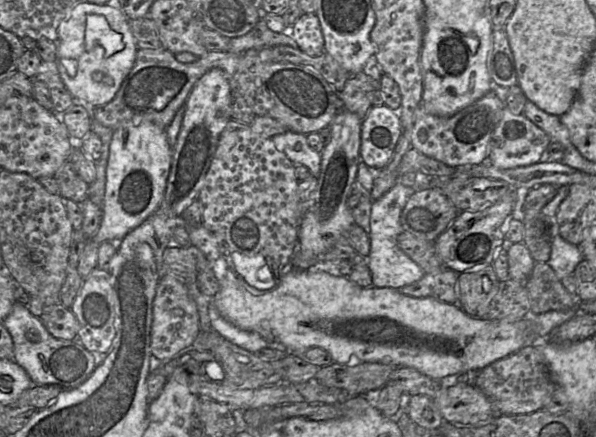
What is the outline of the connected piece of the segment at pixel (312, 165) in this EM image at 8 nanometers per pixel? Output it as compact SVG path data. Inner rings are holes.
M287 131L272 137L272 141L276 148L283 152L294 165L304 165L313 176L319 177L321 153L309 146L306 135Z

